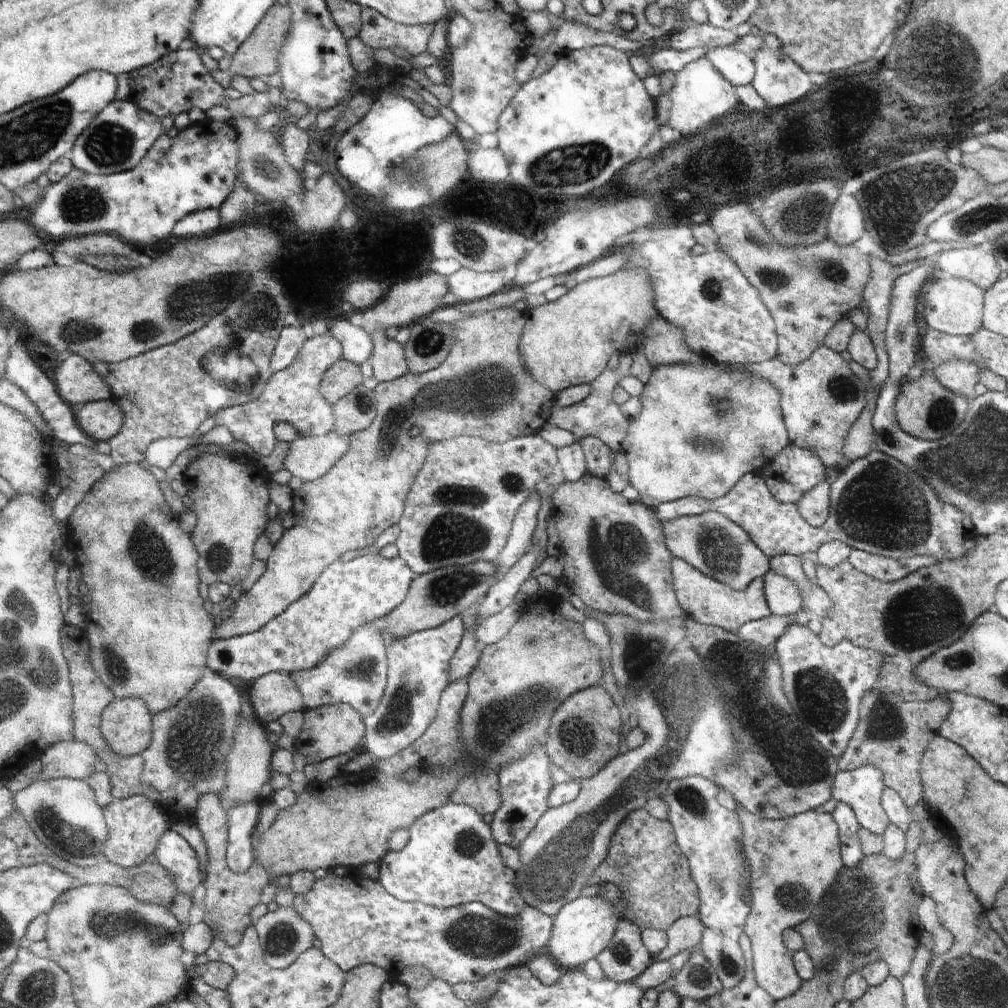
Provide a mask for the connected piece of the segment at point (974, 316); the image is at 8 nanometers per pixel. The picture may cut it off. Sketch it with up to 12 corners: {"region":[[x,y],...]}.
{"region":[[936,280],[920,292],[930,329],[972,338],[984,290]]}

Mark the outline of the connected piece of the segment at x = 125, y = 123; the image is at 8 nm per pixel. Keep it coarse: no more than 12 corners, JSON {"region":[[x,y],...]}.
{"region":[[116,101],[72,152],[76,168],[106,175],[133,170],[166,134],[162,118]]}

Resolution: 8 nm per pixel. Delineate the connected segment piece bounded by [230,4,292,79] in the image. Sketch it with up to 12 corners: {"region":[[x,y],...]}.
{"region":[[274,4],[233,56],[233,76],[265,79],[292,26],[292,12]]}

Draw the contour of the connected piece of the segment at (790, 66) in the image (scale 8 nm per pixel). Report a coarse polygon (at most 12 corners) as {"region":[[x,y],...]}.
{"region":[[753,56],[754,90],[774,108],[816,86],[788,56]]}

